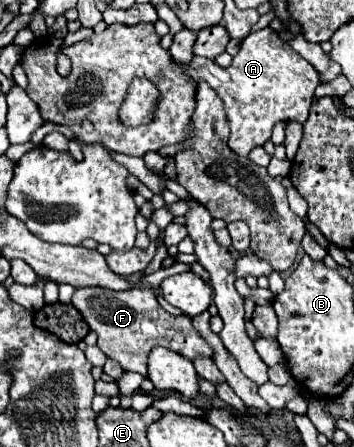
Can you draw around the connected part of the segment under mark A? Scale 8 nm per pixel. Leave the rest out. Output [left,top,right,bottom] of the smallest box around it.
[183,26,321,156]

